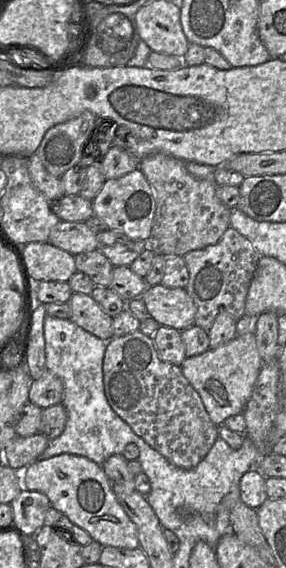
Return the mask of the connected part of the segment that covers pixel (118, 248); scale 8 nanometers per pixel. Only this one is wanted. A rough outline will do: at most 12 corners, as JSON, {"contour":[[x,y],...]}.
{"contour":[[123,233],[96,234],[97,249],[114,267],[129,266],[147,247]]}

